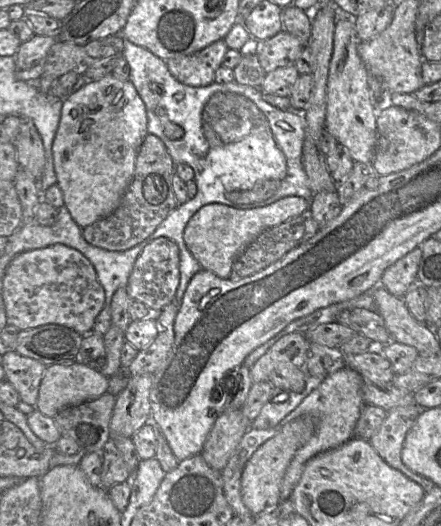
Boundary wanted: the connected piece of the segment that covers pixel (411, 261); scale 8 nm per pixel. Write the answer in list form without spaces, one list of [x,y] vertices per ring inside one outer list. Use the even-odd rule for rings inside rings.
[[[416,247],[383,272],[379,285],[392,295],[403,298],[410,287],[418,281],[417,273],[421,258],[422,249]]]

